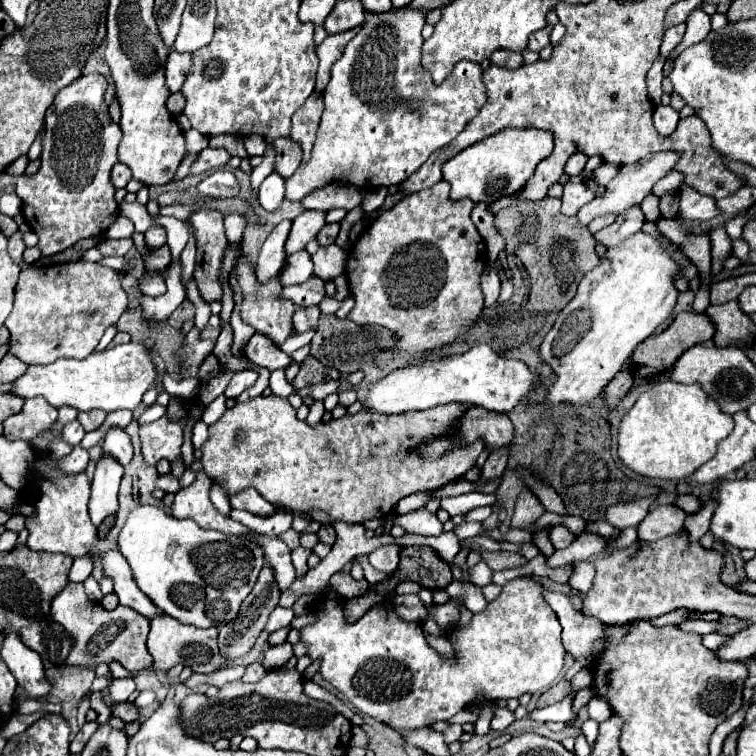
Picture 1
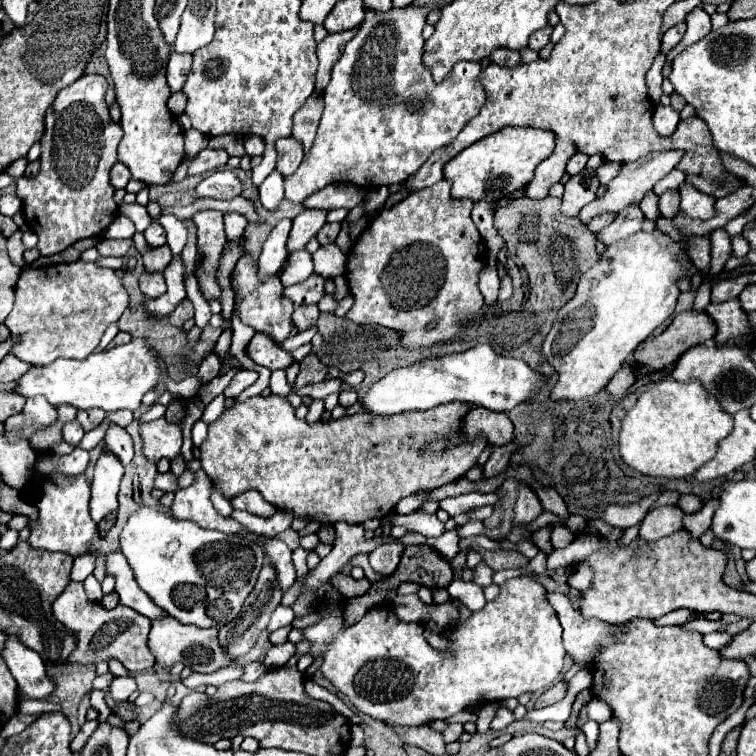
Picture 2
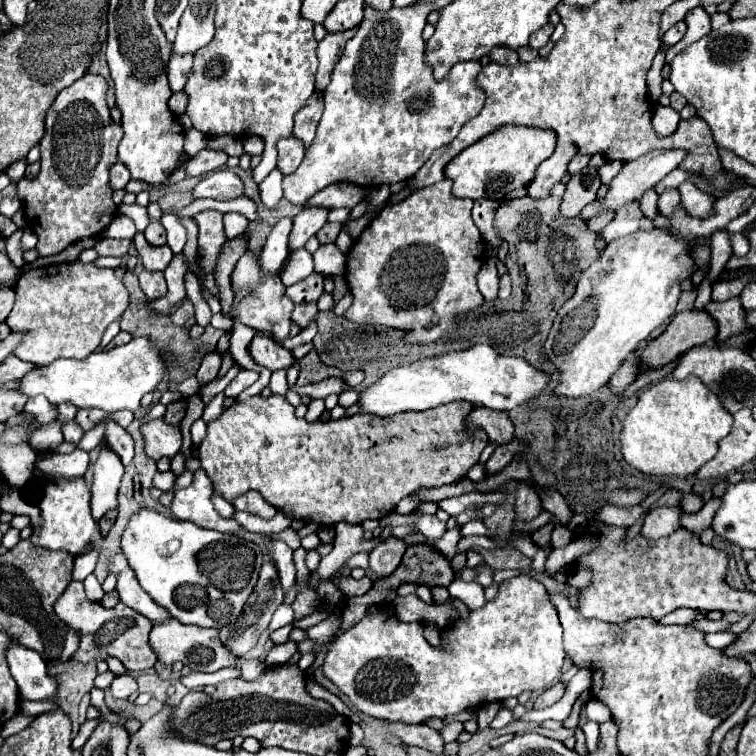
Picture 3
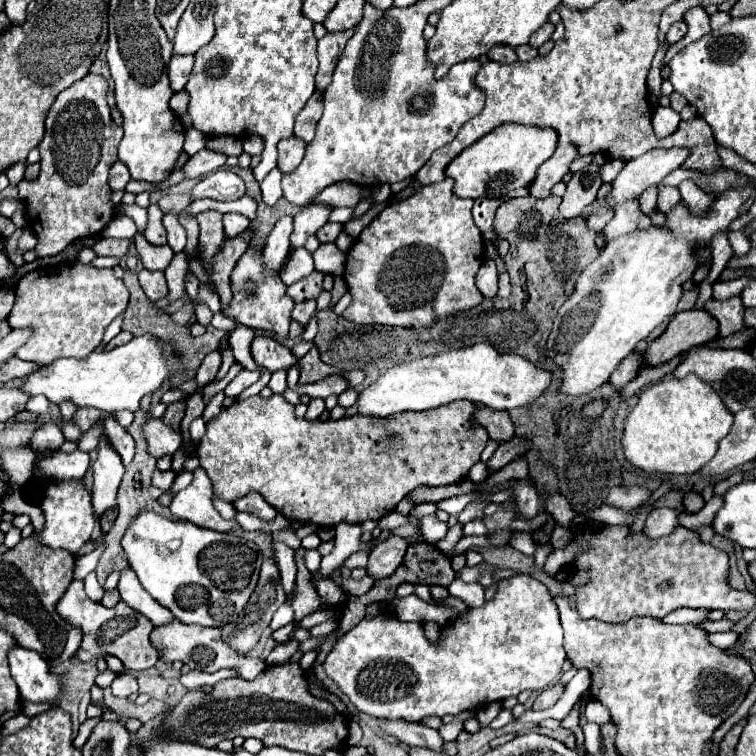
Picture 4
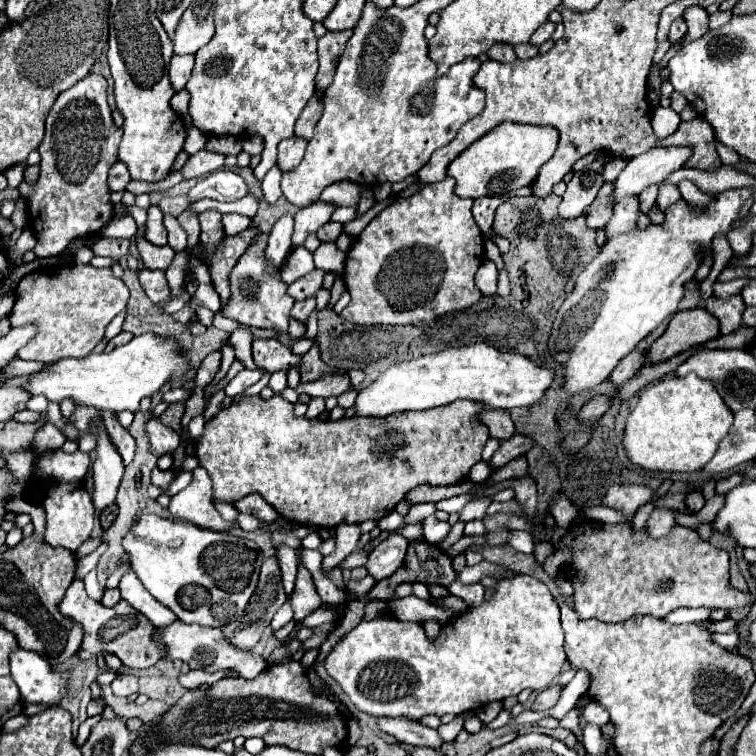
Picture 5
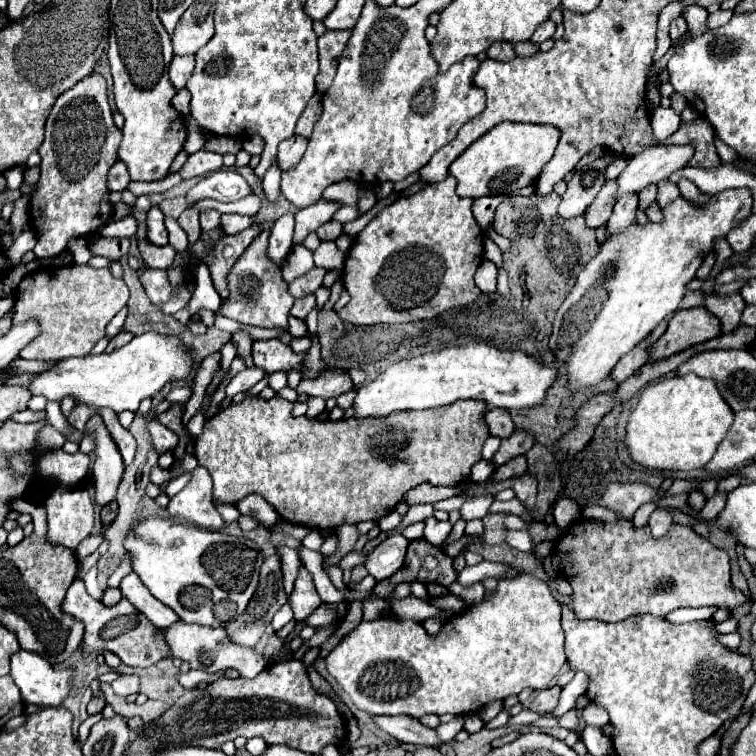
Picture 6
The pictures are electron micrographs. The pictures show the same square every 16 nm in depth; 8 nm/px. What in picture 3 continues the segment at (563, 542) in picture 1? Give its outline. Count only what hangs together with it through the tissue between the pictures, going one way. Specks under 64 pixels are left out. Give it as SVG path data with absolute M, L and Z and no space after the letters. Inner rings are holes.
M556 526L556 530L552 532L552 546L554 548L564 548L570 540L572 540L572 532L564 526Z

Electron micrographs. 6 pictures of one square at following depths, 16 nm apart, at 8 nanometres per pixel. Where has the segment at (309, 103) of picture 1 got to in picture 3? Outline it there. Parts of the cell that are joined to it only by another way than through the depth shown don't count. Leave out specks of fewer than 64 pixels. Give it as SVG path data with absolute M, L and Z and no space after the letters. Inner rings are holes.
M314 92L308 98L308 104L298 112L296 124L294 124L294 136L300 138L304 144L310 144L314 140L314 132L316 132L316 126L320 122L322 108L324 108L322 92Z

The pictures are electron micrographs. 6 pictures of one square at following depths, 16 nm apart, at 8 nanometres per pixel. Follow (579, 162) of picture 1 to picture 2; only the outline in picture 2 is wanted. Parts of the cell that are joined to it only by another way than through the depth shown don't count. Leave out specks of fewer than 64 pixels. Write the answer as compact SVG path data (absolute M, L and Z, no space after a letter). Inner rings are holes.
M576 154L576 156L568 162L568 170L566 170L566 172L568 172L570 176L574 176L574 174L578 174L578 172L586 166L586 162L588 162L588 156L586 156L586 154Z

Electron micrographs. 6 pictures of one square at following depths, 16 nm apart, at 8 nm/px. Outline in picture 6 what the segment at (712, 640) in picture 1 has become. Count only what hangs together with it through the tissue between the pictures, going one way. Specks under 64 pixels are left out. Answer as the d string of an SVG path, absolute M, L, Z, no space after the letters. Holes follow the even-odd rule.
M738 632L730 633L730 634L719 634L718 641L727 648L732 650L738 649L741 643L741 635Z

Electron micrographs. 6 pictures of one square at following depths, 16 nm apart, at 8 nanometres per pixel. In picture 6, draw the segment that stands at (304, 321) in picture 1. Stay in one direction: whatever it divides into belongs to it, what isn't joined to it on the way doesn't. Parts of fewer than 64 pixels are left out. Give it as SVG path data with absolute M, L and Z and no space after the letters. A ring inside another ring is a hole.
M306 294L306 296L302 296L302 298L298 298L298 300L294 302L290 314L296 316L296 318L300 318L300 320L304 320L304 318L308 316L308 312L310 312L314 306L316 306L314 294Z

